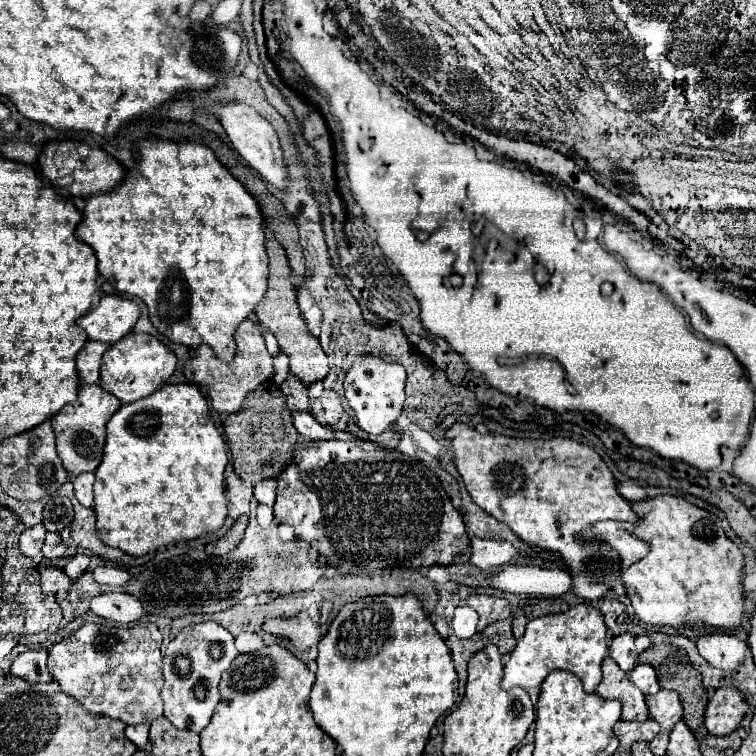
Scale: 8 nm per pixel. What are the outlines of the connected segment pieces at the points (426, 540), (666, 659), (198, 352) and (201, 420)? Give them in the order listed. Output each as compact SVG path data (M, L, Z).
M309 440L295 446L293 462L277 476L275 518L293 524L295 536L315 546L327 564L341 568L341 574L381 568L419 570L421 566L449 566L461 560L469 546L463 516L425 464L395 450L365 452L355 442L341 440Z
M661 642L661 644L655 644L649 650L641 652L639 654L639 662L641 664L649 664L649 666L655 668L657 678L659 678L659 684L663 688L669 688L669 690L677 690L679 692L681 702L683 702L683 710L685 710L683 720L689 724L689 728L695 734L695 738L697 740L703 740L705 738L705 732L707 732L707 728L703 724L703 712L705 712L709 700L707 700L707 692L705 692L705 688L701 684L701 674L691 666L687 652L681 650L681 648L677 648L677 646L673 646L673 644Z
M243 320L235 330L235 358L231 362L221 362L211 346L201 344L191 352L191 358L183 366L183 374L189 382L195 382L207 390L207 396L211 396L211 406L219 414L233 414L241 408L245 396L251 392L251 388L257 388L263 380L269 380L273 376L273 358L269 356L261 330L255 322Z
M165 384L147 398L123 404L107 424L103 460L95 470L95 514L99 538L131 556L143 556L159 546L187 542L219 530L227 518L223 472L225 442L217 432L207 398L195 384Z

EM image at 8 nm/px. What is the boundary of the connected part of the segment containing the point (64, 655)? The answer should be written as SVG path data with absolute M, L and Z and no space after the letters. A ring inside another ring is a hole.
M141 622L135 628L113 628L109 624L83 624L73 636L63 638L61 642L57 642L51 650L49 650L49 662L47 668L53 674L53 680L57 680L61 684L61 690L67 692L69 696L75 696L75 700L79 700L91 714L105 714L111 716L115 720L121 720L125 724L137 724L137 722L147 722L151 724L155 718L163 716L163 700L161 700L161 688L163 688L163 670L161 670L161 632L153 622Z

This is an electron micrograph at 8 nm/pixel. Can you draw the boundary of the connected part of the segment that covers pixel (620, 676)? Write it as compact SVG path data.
M613 658L603 660L603 680L597 686L597 694L605 700L619 700L623 704L623 720L645 720L647 704L643 692L629 680L629 676L617 666Z

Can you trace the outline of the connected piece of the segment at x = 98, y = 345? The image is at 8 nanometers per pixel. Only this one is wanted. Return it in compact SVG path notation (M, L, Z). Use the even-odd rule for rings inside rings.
M87 342L83 352L77 358L77 372L83 384L95 384L99 382L99 366L101 366L101 356L109 350L111 346L105 342Z

